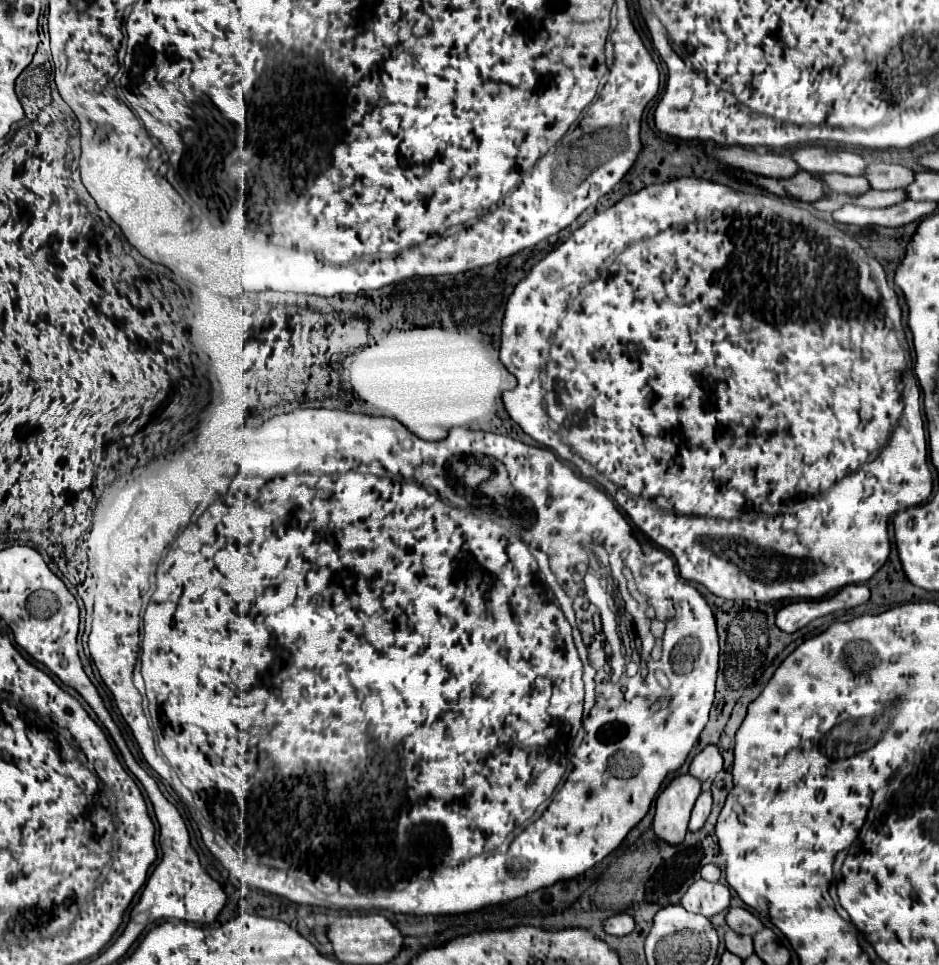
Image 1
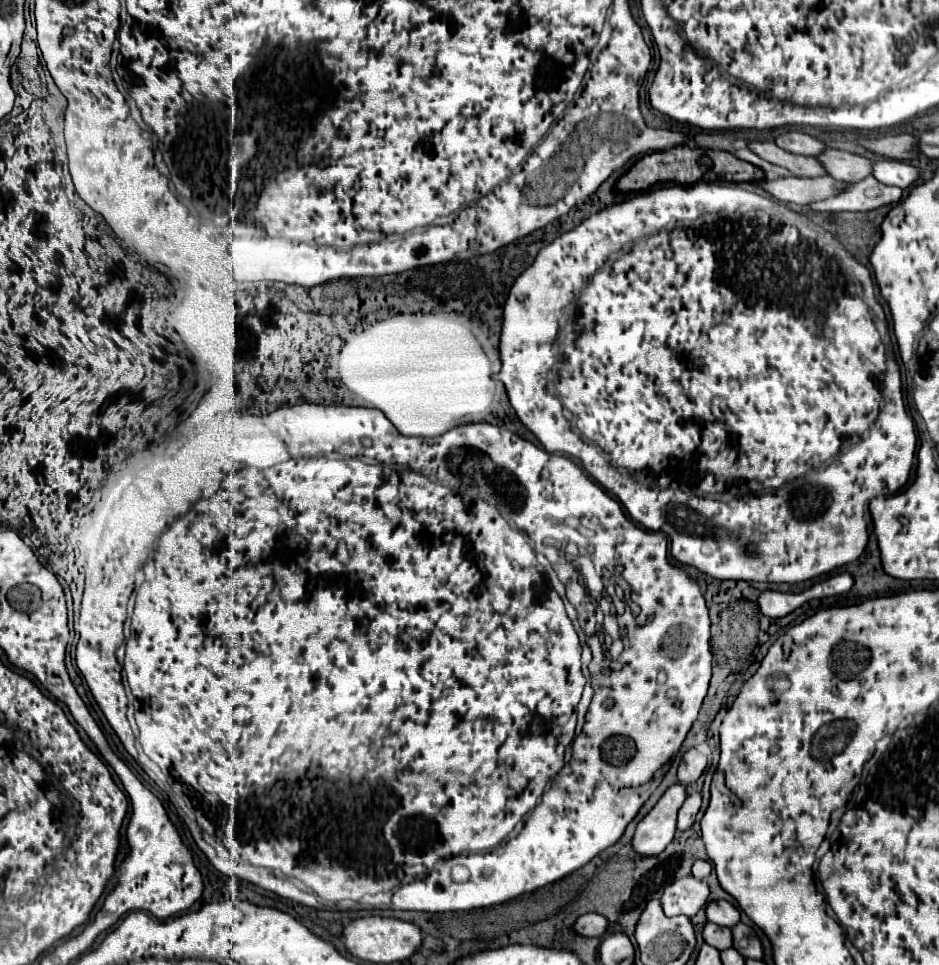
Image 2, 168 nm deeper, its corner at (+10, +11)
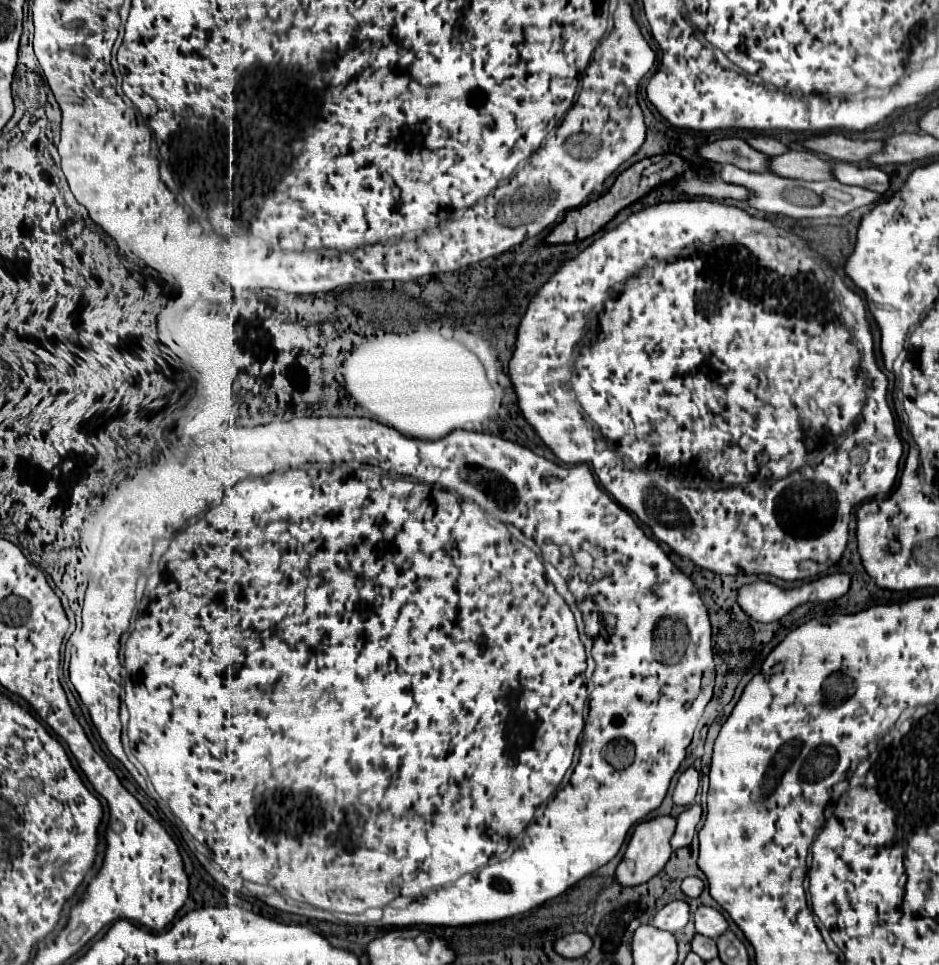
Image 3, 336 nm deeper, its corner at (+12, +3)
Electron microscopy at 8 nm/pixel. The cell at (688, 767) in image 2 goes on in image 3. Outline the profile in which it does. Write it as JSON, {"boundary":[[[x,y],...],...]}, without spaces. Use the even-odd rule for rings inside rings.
{"boundary":[[[694,767],[686,769],[680,777],[678,777],[678,783],[676,783],[676,789],[674,789],[674,803],[680,805],[680,807],[688,807],[692,805],[696,793],[698,793],[698,785],[700,785],[700,775]]]}

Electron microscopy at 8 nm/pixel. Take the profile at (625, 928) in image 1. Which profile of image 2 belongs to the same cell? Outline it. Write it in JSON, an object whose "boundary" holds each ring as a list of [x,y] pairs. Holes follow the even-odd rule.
{"boundary":[[[586,913],[576,921],[574,929],[586,937],[600,937],[608,929],[608,919],[600,913]]]}

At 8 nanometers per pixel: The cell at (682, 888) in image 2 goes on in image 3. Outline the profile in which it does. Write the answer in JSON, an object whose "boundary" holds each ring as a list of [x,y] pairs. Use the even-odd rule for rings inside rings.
{"boundary":[[[672,901],[656,913],[652,923],[656,925],[656,929],[676,933],[678,929],[682,929],[688,923],[688,917],[690,917],[688,905],[684,901]]]}

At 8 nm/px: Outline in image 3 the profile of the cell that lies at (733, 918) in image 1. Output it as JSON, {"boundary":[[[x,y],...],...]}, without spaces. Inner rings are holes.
{"boundary":[[[698,907],[694,913],[694,923],[696,923],[696,933],[712,939],[720,937],[728,929],[726,919],[712,907]]]}

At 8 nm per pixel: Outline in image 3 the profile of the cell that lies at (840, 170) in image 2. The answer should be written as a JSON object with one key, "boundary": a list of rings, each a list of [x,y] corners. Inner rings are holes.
{"boundary":[[[786,151],[778,157],[770,157],[768,159],[768,167],[774,175],[778,177],[788,177],[788,179],[806,179],[806,181],[826,181],[826,179],[834,179],[830,177],[830,163],[818,159],[814,153],[808,151]]]}

